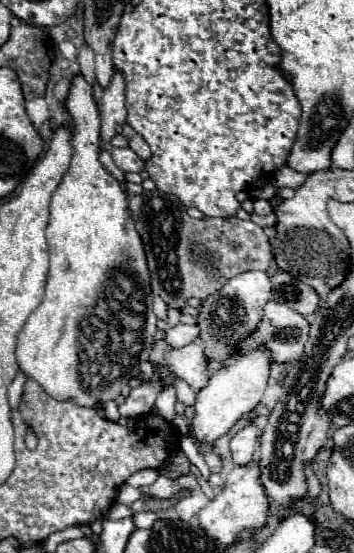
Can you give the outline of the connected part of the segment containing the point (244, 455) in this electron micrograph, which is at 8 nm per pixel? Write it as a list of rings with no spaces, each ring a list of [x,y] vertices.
[[[251,423],[243,427],[233,439],[231,439],[231,457],[235,465],[247,465],[255,459],[255,447],[257,447],[257,427]]]

